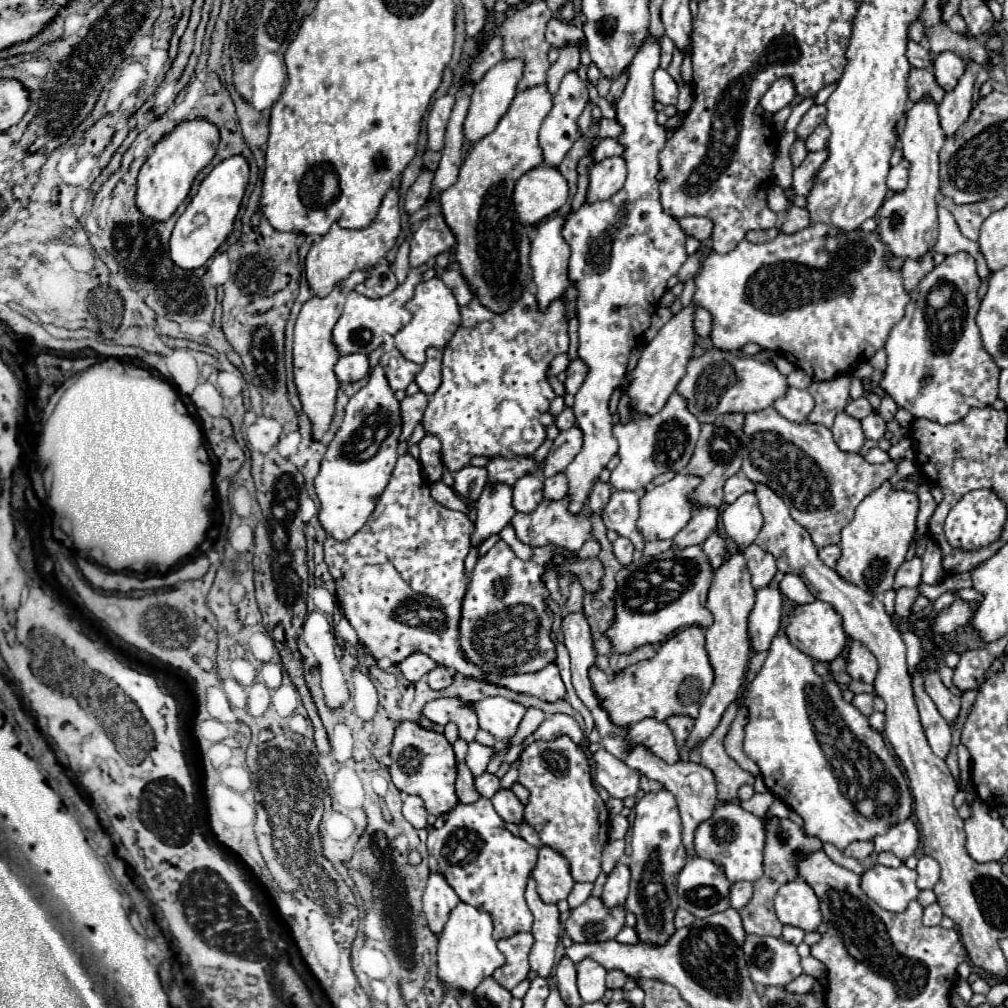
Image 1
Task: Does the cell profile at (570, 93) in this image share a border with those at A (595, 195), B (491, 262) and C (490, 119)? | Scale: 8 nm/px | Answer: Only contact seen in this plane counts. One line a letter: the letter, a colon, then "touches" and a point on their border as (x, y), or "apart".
A: apart
B: touches (540, 128)
C: apart

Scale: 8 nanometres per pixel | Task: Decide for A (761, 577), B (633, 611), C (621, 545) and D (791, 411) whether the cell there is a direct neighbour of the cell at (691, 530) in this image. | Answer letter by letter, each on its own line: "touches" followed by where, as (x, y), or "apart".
A: apart
B: touches (687, 545)
C: apart
D: apart

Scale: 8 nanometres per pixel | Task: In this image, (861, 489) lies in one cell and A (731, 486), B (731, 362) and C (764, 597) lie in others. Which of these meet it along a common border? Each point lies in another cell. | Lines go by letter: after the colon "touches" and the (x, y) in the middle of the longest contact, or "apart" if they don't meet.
A: touches (748, 478)
B: touches (757, 411)
C: apart

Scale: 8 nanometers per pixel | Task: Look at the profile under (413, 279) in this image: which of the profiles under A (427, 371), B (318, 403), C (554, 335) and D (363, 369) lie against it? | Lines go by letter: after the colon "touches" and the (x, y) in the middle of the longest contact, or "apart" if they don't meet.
A: apart
B: touches (335, 325)
C: apart
D: touches (354, 352)

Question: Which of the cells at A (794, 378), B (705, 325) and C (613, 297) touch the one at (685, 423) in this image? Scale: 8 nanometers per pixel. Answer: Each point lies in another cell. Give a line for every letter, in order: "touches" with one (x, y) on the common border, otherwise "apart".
A: apart
B: apart
C: touches (615, 438)

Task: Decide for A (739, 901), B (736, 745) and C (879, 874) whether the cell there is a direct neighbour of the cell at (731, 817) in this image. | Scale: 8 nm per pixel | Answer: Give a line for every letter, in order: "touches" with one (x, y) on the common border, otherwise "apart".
A: touches (744, 880)
B: apart
C: apart

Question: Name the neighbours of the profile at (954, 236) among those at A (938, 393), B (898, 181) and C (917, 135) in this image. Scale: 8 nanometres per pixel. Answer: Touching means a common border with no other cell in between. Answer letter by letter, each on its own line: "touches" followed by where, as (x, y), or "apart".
A: touches (973, 258)
B: apart
C: touches (937, 229)

